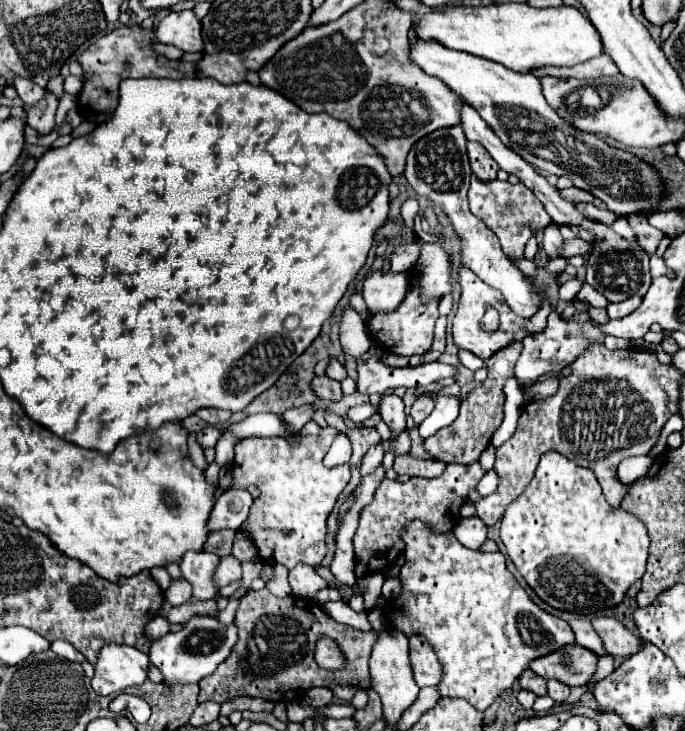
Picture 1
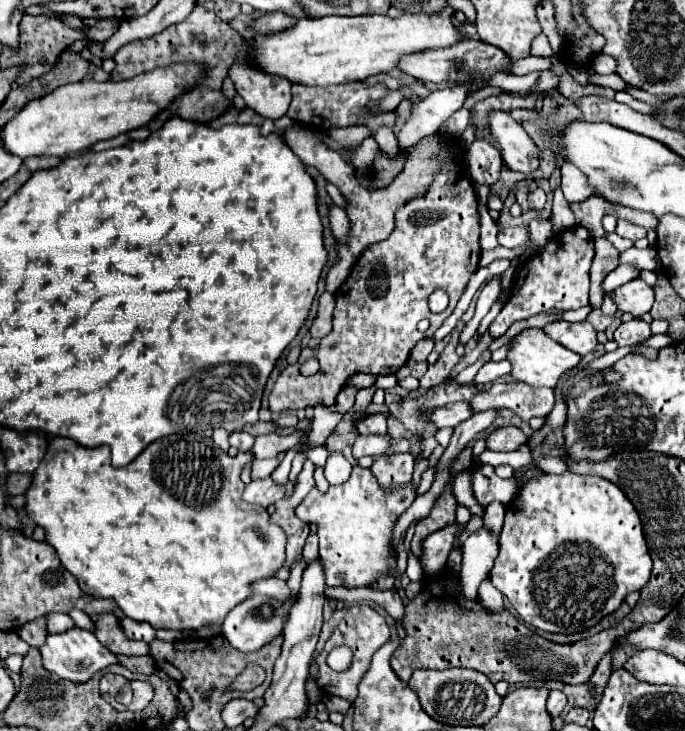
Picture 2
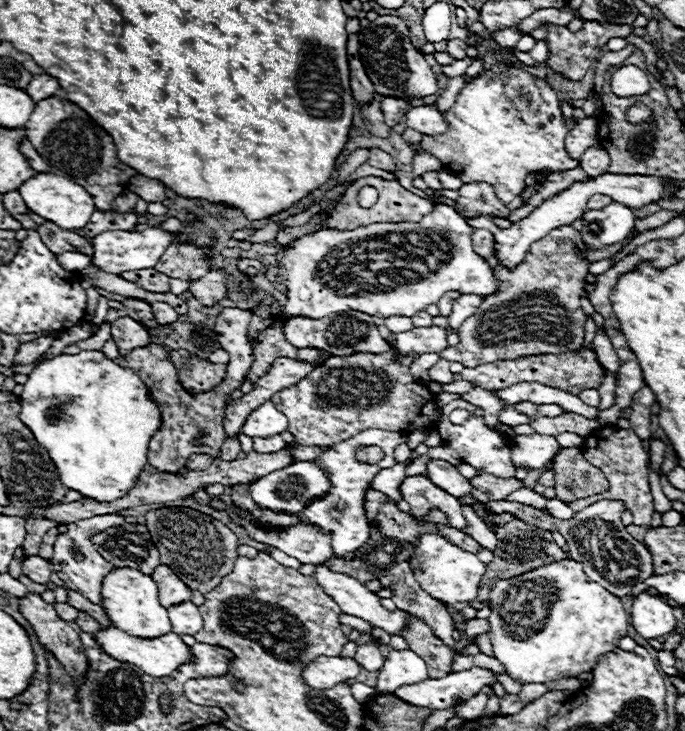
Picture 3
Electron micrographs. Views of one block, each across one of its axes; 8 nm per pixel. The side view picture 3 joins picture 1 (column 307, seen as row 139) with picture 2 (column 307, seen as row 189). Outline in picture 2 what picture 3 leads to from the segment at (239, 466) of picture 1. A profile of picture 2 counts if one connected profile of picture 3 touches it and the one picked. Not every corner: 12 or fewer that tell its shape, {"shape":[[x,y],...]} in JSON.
{"shape":[[370,468],[296,516],[318,526],[328,586],[368,586],[394,572],[390,532],[414,502],[382,492]]}

